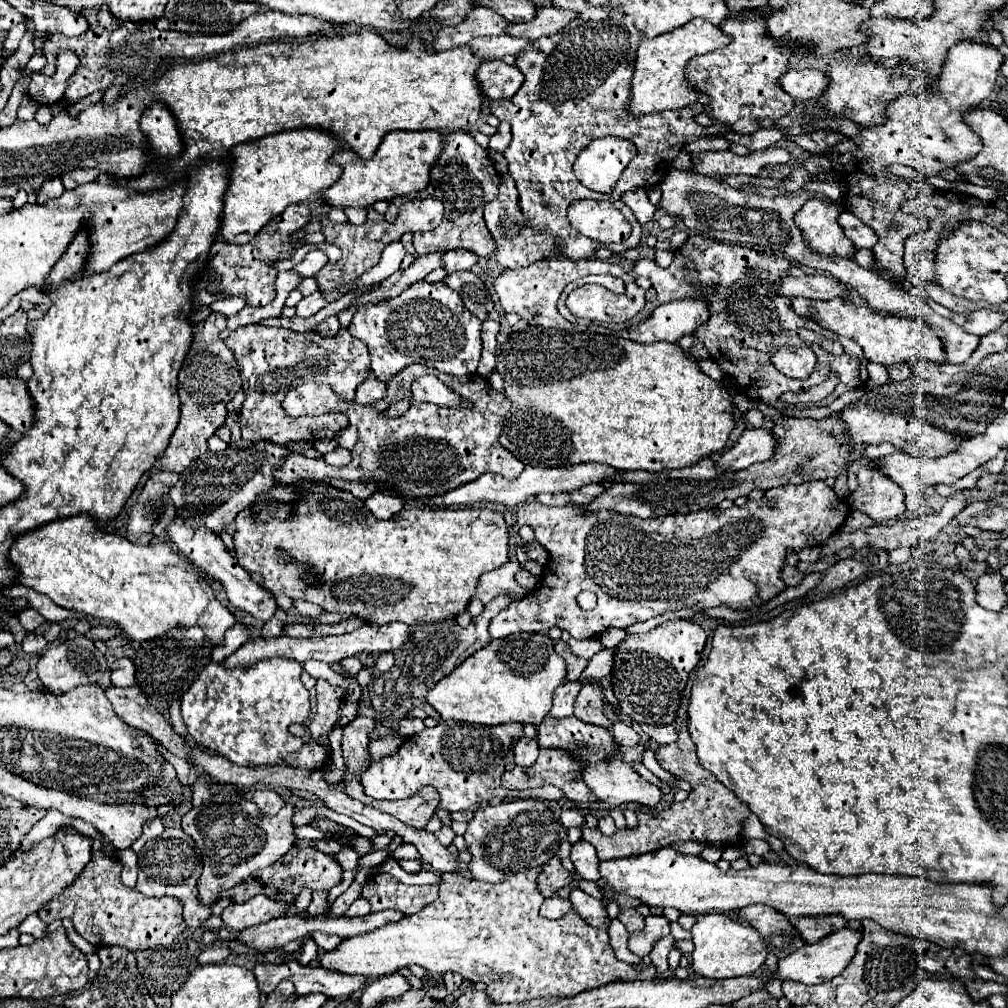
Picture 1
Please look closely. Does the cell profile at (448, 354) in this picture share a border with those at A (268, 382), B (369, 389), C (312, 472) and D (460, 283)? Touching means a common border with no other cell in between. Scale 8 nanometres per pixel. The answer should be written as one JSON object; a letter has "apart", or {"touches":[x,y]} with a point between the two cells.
{"A":{"touches":[364,343]},"B":{"touches":[381,380]},"C":{"touches":[431,368]},"D":{"touches":[462,301]}}

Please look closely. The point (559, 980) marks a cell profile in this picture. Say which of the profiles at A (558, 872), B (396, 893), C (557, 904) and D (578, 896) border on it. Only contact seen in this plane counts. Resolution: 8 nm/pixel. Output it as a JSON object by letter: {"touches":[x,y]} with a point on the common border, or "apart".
{"A":{"touches":[537,885]},"B":{"touches":[424,906]},"C":{"touches":[550,918]},"D":{"touches":[587,922]}}

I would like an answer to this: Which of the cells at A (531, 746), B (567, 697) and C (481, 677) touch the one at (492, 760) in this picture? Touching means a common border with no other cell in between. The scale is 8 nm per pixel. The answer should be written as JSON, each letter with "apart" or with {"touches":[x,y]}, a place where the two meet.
{"A":{"touches":[514,752]},"B":"apart","C":{"touches":[481,724]}}

